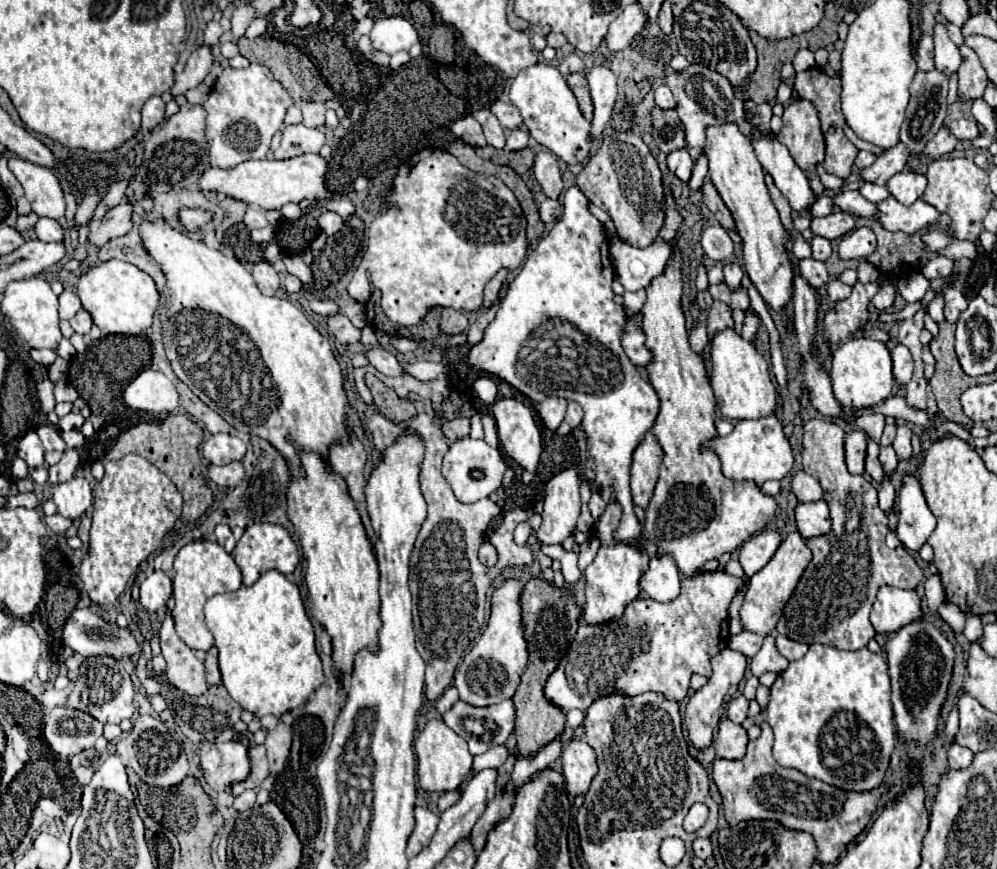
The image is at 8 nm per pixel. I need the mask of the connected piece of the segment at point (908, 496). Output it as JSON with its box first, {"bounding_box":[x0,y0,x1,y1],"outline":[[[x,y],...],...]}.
{"bounding_box":[898,473,936,551],"outline":[[[904,473],[902,477],[902,489],[898,493],[898,537],[902,545],[910,551],[918,551],[930,537],[930,533],[936,527],[936,517],[926,505],[926,497],[922,493],[920,479],[912,473]]]}

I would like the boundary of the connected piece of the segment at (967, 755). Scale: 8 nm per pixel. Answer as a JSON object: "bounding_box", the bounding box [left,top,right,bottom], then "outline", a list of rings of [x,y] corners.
{"bounding_box":[948,743,974,769],"outline":[[[958,743],[950,745],[948,761],[950,761],[952,769],[966,769],[972,763],[972,759],[974,759],[974,753],[970,749],[966,749],[966,747],[958,745]]]}

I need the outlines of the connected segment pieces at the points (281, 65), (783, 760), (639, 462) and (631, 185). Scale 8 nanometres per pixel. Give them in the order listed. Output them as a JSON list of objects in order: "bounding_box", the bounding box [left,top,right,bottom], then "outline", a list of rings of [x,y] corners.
[{"bounding_box":[238,37,334,101],"outline":[[[242,37],[238,41],[238,45],[240,45],[240,53],[244,57],[248,57],[250,61],[258,61],[258,63],[266,65],[272,71],[272,75],[282,83],[282,87],[290,93],[290,97],[294,101],[328,101],[328,99],[334,99],[332,89],[326,85],[320,71],[312,63],[312,59],[304,51],[300,51],[296,45],[286,43],[286,41],[268,39],[268,37],[256,37],[256,39]]]},{"bounding_box":[768,645,896,793],"outline":[[[810,645],[808,653],[798,659],[792,661],[790,667],[786,671],[782,671],[774,685],[770,687],[770,701],[768,701],[768,723],[774,729],[776,741],[774,741],[774,759],[778,761],[778,765],[782,767],[792,767],[798,769],[800,773],[804,773],[810,779],[820,779],[832,787],[844,789],[844,791],[856,791],[856,793],[866,793],[876,789],[886,775],[886,769],[890,765],[890,753],[896,745],[896,727],[894,727],[894,715],[892,715],[892,703],[890,703],[890,677],[888,677],[888,665],[884,661],[882,655],[874,655],[870,653],[866,647],[858,649],[858,651],[840,651],[836,647],[830,645]]]},{"bounding_box":[630,431,662,509],"outline":[[[648,431],[632,453],[632,469],[630,469],[630,489],[634,503],[644,509],[656,487],[660,465],[662,465],[662,447],[658,445],[656,437]]]},{"bounding_box":[578,131,666,247],"outline":[[[614,131],[608,137],[604,137],[600,149],[588,159],[586,167],[578,173],[578,189],[602,211],[610,215],[610,219],[616,225],[618,237],[632,245],[632,247],[648,247],[658,239],[658,231],[664,225],[664,197],[666,187],[662,183],[662,171],[658,167],[656,157],[648,149],[648,145],[642,141],[642,137],[634,135],[632,131]]]}]

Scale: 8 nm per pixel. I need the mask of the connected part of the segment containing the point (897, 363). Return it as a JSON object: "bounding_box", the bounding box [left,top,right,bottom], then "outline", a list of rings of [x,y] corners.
{"bounding_box":[892,343,914,397],"outline":[[[898,343],[894,347],[894,351],[892,351],[892,365],[894,365],[894,379],[898,383],[896,395],[898,397],[904,397],[904,387],[906,387],[906,383],[912,377],[914,363],[912,363],[912,355],[910,355],[908,347],[904,347],[902,343]]]}

